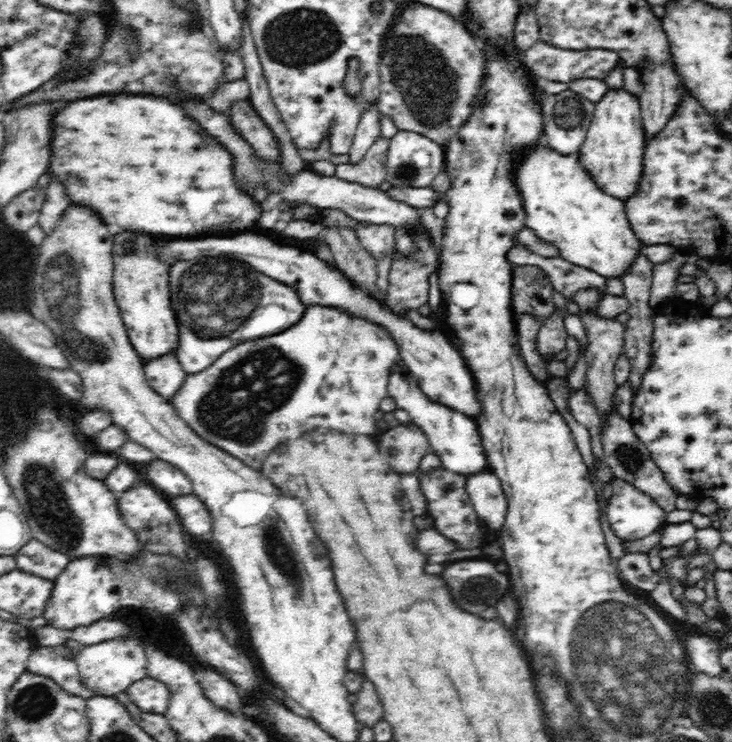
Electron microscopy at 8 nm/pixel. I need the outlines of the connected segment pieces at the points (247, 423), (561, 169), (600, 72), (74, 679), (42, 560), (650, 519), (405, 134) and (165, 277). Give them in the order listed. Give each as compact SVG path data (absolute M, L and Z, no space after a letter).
M312 304L306 308L302 320L288 330L244 341L202 372L186 374L170 403L199 437L258 470L266 454L270 454L282 438L298 438L316 426L344 434L377 434L375 414L380 401L387 396L389 368L399 360L395 340L385 328L339 308Z
M536 144L520 152L518 166L514 168L514 183L518 187L527 215L526 227L538 234L540 239L554 244L560 251L560 257L576 266L594 270L604 279L622 278L627 274L628 268L632 266L632 262L644 246L632 231L625 212L624 200L618 200L596 186L593 178L581 165L578 152L560 154L548 146Z
M540 40L522 52L522 61L529 72L533 72L540 79L552 82L572 82L578 78L597 78L604 80L608 72L616 66L619 54L604 48L592 48L586 50L572 50L558 48Z
M72 638L54 647L36 646L30 654L26 671L51 678L69 694L88 700L92 691L81 684L75 655L82 645Z
M35 538L18 550L15 559L18 569L52 581L68 566L70 560L65 554L52 550Z
M615 477L611 485L613 494L607 500L606 516L618 538L640 540L664 522L666 514L662 508L633 484Z
M400 130L389 139L385 187L426 188L445 168L445 146L433 139L409 130Z
M120 232L114 238L113 248L113 293L119 306L128 338L134 349L146 363L175 353L178 346L178 323L174 317L169 288L169 268L163 260L156 258L154 246L160 240L138 234Z

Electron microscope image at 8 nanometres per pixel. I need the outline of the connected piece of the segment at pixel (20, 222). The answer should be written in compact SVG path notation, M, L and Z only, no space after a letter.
M39 184L30 186L28 190L24 190L18 198L14 198L6 208L4 208L4 214L2 214L2 220L18 230L18 232L26 232L30 230L32 226L39 224L38 218L42 209L42 205L45 199L45 190L38 190Z

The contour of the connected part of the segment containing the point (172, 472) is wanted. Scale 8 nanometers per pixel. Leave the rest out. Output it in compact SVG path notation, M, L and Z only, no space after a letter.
M158 458L145 464L146 470L142 476L154 488L160 488L166 494L174 494L174 496L192 494L192 481L179 468Z

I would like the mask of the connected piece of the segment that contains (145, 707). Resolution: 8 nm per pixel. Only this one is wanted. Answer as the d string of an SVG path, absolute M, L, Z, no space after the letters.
M147 676L130 685L125 692L140 711L163 715L167 712L170 691L159 680Z

